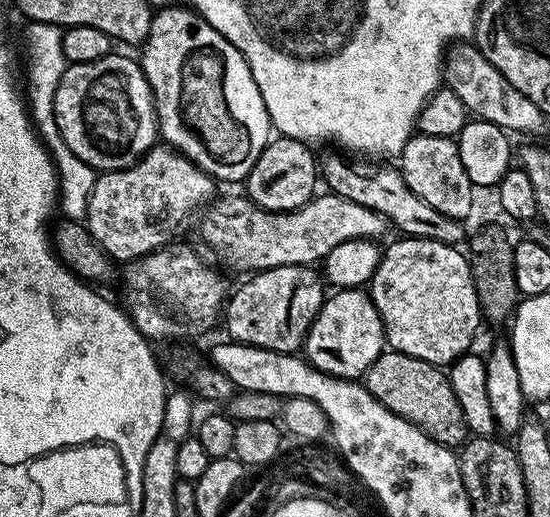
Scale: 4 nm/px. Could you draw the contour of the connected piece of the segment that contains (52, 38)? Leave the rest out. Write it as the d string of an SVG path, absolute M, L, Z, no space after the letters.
M29 22L24 31L24 51L28 54L28 87L26 83L26 102L28 113L32 117L32 125L36 134L44 140L44 146L51 153L56 164L58 176L58 203L64 207L65 220L83 220L88 213L90 193L96 184L98 174L95 167L86 165L62 141L58 133L58 125L54 117L54 93L58 93L58 81L62 81L62 73L70 66L68 59L62 53L62 37L64 31L52 23Z

